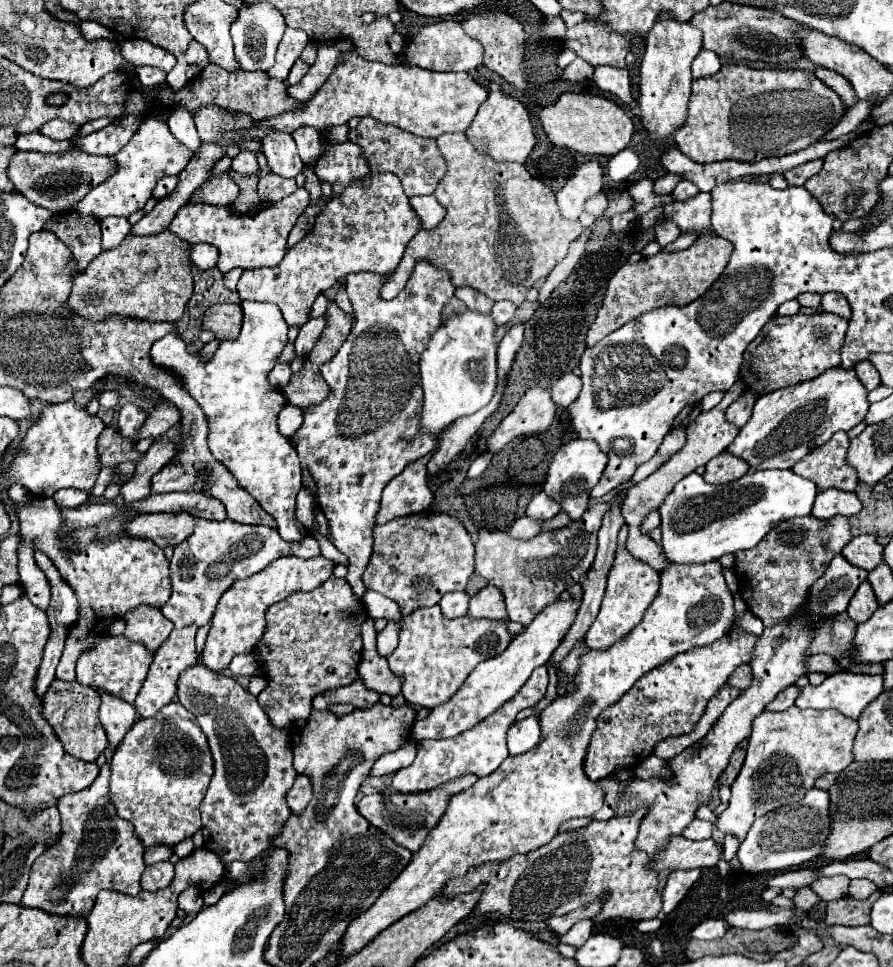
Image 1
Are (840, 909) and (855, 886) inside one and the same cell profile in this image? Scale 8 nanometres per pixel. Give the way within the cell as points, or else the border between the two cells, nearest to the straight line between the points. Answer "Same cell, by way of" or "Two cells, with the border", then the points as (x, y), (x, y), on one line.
Two cells, with the border (848, 897), (854, 898), (855, 900), (867, 900), (867, 898), (870, 898), (876, 891), (879, 891), (880, 889)

